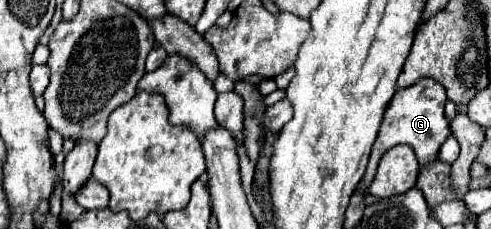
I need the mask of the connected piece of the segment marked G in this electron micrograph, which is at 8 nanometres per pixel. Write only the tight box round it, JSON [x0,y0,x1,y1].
[358,79,450,191]

